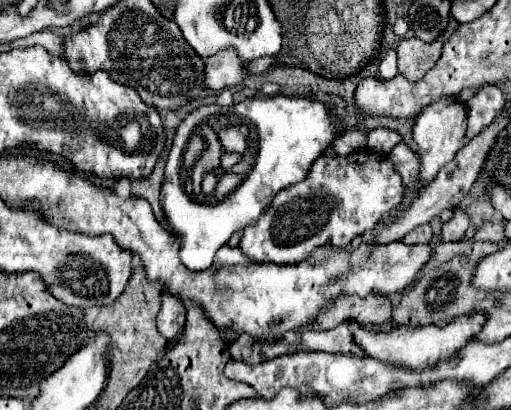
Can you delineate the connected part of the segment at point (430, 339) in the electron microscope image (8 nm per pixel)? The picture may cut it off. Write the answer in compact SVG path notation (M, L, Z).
M474 308L468 314L456 316L452 318L448 324L438 326L438 324L422 324L422 326L398 326L392 332L374 332L374 330L366 330L362 326L354 326L352 324L352 338L354 342L364 350L366 356L388 362L392 366L400 366L400 368L408 368L414 372L422 372L430 366L436 366L442 360L454 358L470 340L474 340L474 336L482 330L486 316L484 316L484 308Z

